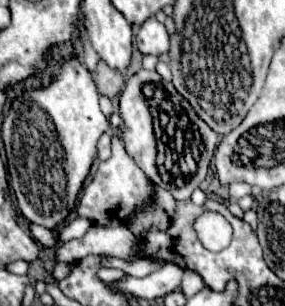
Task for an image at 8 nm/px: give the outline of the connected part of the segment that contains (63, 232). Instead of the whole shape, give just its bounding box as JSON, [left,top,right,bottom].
[56,219,92,243]

